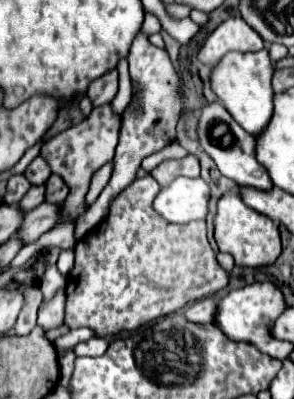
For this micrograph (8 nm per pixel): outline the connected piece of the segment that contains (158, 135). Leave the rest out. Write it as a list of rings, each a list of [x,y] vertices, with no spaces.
[[[138,34],[132,42],[128,62],[130,62],[130,78],[132,78],[132,84],[138,86],[138,94],[122,114],[124,120],[120,130],[120,142],[116,146],[112,178],[108,186],[102,190],[102,194],[98,196],[98,200],[84,214],[78,216],[76,230],[74,230],[76,240],[80,240],[86,232],[90,232],[108,214],[108,204],[112,196],[116,196],[116,192],[124,190],[136,178],[136,170],[140,168],[142,158],[146,158],[152,152],[160,152],[162,148],[166,148],[176,140],[176,122],[180,116],[180,94],[178,94],[178,74],[168,58],[168,52],[150,44],[144,34]]]

